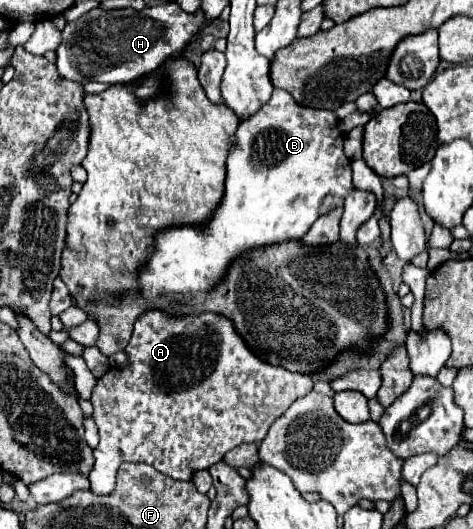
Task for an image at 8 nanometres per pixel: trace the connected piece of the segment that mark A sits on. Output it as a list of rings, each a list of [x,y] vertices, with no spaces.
[[[150,309],[134,323],[132,341],[126,345],[126,367],[110,367],[92,389],[94,421],[100,431],[100,443],[94,449],[94,469],[90,473],[90,489],[100,495],[114,491],[116,471],[126,461],[148,463],[160,473],[178,481],[190,481],[196,471],[210,469],[222,457],[244,443],[258,443],[266,437],[270,425],[298,397],[312,391],[312,379],[302,373],[292,373],[280,365],[270,365],[238,337],[234,323],[214,311],[200,315],[168,313]]]

